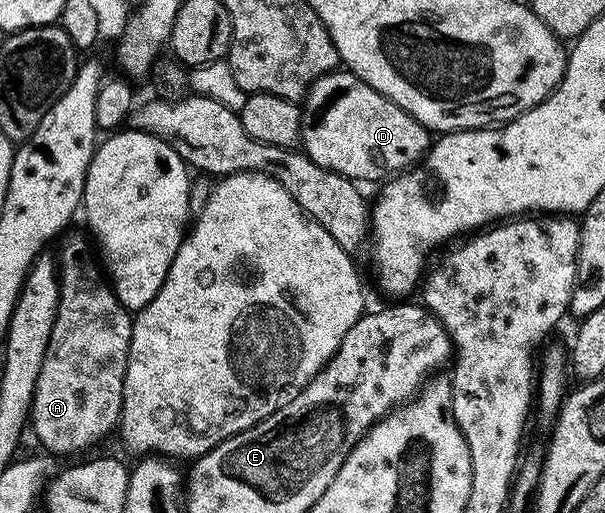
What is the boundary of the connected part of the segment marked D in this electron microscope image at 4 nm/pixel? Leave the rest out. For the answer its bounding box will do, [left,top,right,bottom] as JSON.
[299,68,431,184]

